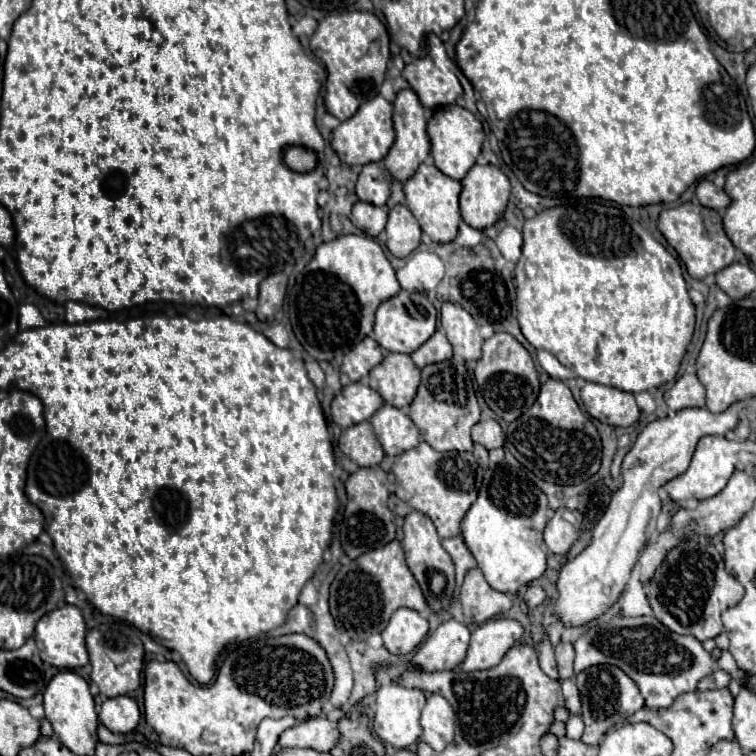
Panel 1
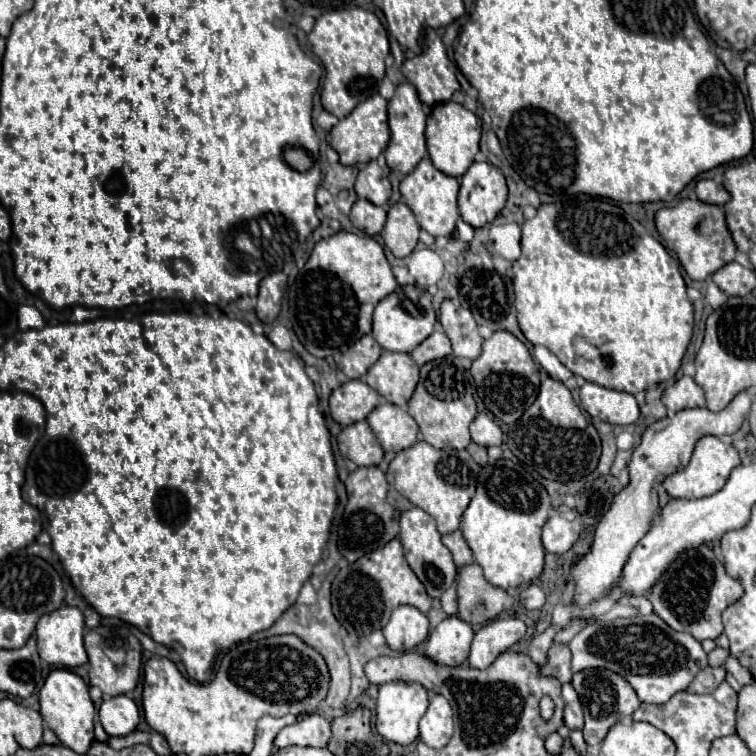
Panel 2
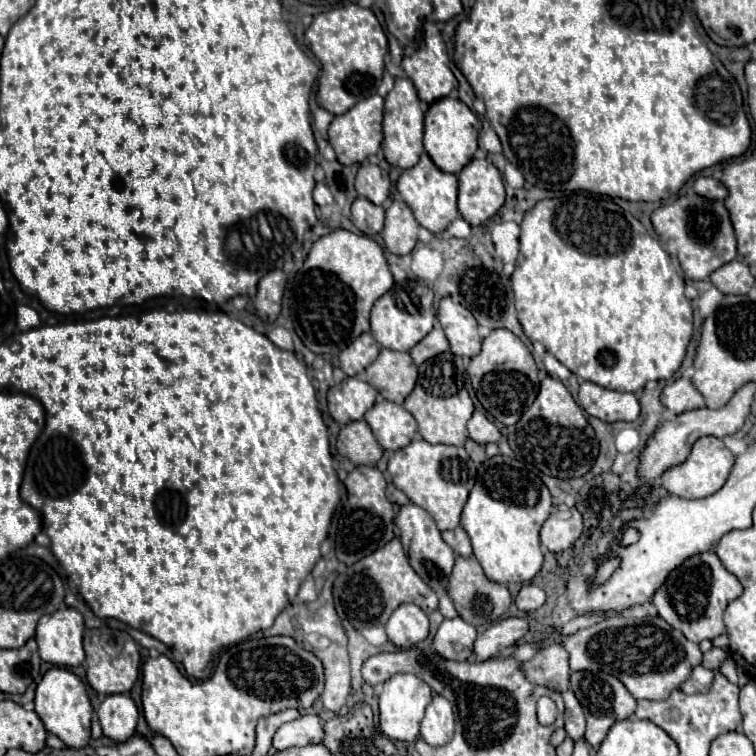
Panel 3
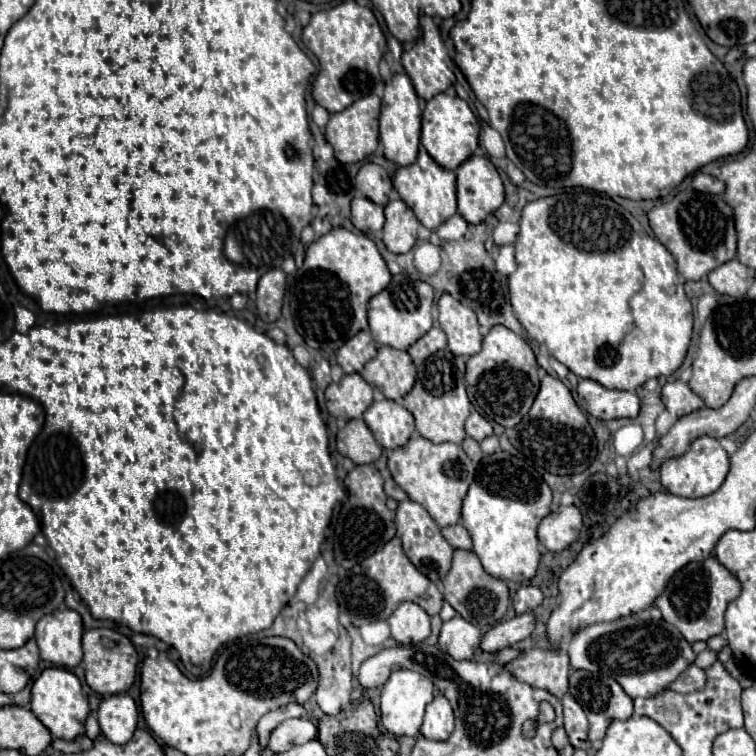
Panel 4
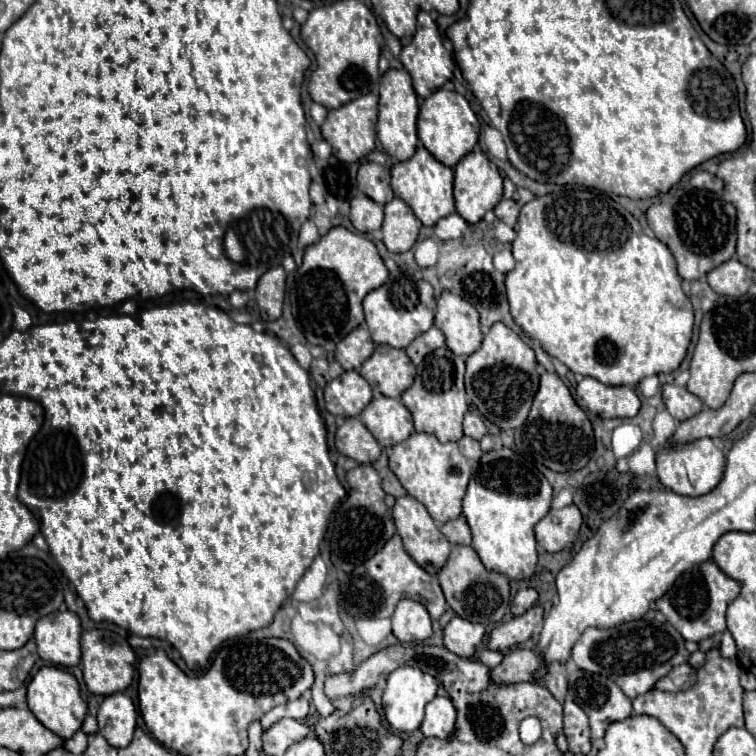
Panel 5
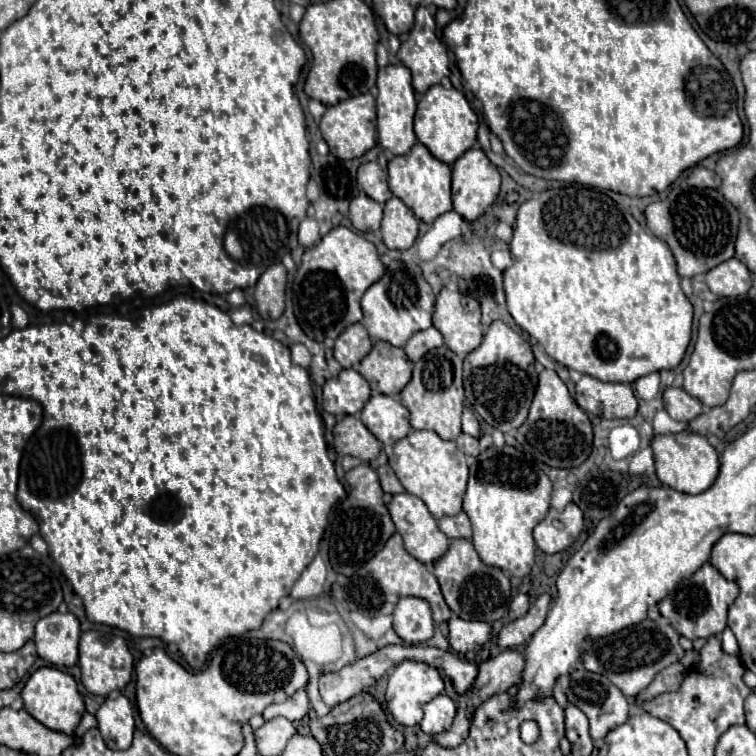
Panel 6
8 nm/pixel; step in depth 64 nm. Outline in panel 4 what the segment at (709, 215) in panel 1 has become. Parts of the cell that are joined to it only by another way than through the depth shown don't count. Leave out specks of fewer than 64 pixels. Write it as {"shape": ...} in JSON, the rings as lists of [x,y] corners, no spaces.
{"shape":[[[692,188],[682,190],[670,202],[656,204],[648,212],[648,220],[656,238],[676,258],[678,272],[686,280],[700,280],[736,256],[734,214],[732,208],[716,194],[696,192]]]}

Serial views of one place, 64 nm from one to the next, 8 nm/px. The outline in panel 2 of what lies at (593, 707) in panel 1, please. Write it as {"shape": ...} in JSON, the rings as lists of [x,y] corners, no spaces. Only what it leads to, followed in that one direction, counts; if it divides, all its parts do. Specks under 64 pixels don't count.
{"shape":[[[582,670],[576,672],[572,676],[572,686],[580,696],[582,708],[584,708],[584,740],[586,744],[594,746],[600,744],[604,740],[604,736],[608,734],[608,730],[624,720],[630,718],[634,714],[634,710],[640,706],[640,700],[636,698],[636,692],[632,692],[632,688],[628,688],[628,682],[622,676],[616,676],[614,672],[608,670]]]}

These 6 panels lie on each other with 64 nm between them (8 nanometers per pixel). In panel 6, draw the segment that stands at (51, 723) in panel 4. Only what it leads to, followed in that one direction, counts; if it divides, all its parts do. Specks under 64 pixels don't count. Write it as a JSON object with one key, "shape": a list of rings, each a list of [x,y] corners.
{"shape":[[[44,666],[44,668],[38,668],[30,678],[28,682],[24,684],[22,692],[22,702],[24,702],[24,708],[38,720],[42,722],[44,726],[52,728],[52,730],[58,730],[58,732],[64,732],[64,734],[72,734],[74,728],[78,726],[82,714],[84,714],[84,702],[82,702],[82,696],[78,694],[78,686],[76,686],[76,680],[58,670],[58,668],[50,668],[50,666]]]}

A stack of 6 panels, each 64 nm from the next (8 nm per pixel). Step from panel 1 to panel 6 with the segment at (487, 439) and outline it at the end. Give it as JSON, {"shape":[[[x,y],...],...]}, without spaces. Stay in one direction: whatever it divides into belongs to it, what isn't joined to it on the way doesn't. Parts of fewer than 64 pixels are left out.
{"shape":[[[468,408],[462,412],[462,432],[470,434],[470,436],[480,436],[480,424],[478,424],[474,412]]]}

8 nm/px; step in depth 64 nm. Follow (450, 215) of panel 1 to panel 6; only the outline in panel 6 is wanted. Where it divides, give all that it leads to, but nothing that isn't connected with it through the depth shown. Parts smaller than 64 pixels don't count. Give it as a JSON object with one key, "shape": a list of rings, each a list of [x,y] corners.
{"shape":[[[416,142],[408,154],[394,156],[388,162],[388,186],[396,198],[400,198],[422,222],[434,222],[440,214],[452,210],[450,194],[452,168],[442,160],[436,160],[424,144]]]}

